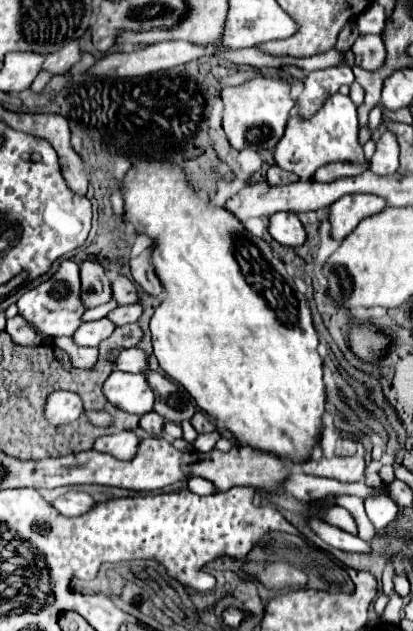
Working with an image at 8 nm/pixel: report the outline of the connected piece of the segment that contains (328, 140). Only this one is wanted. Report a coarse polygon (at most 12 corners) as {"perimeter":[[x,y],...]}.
{"perimeter":[[352,100],[298,106],[274,160],[300,178],[330,162],[366,164]]}

